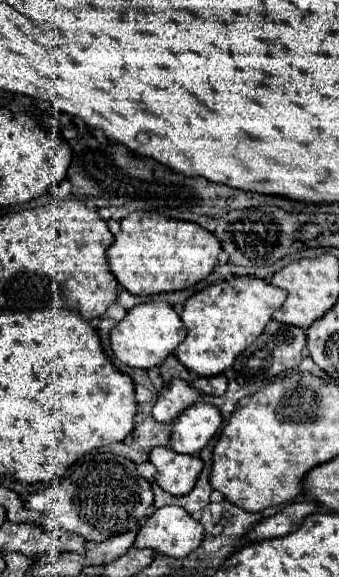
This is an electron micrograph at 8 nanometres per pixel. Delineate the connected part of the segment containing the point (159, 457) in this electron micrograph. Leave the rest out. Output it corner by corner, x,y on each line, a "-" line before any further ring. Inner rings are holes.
154,447
150,461
156,467
156,483
170,495
188,495
204,467
200,457
182,455
170,447

